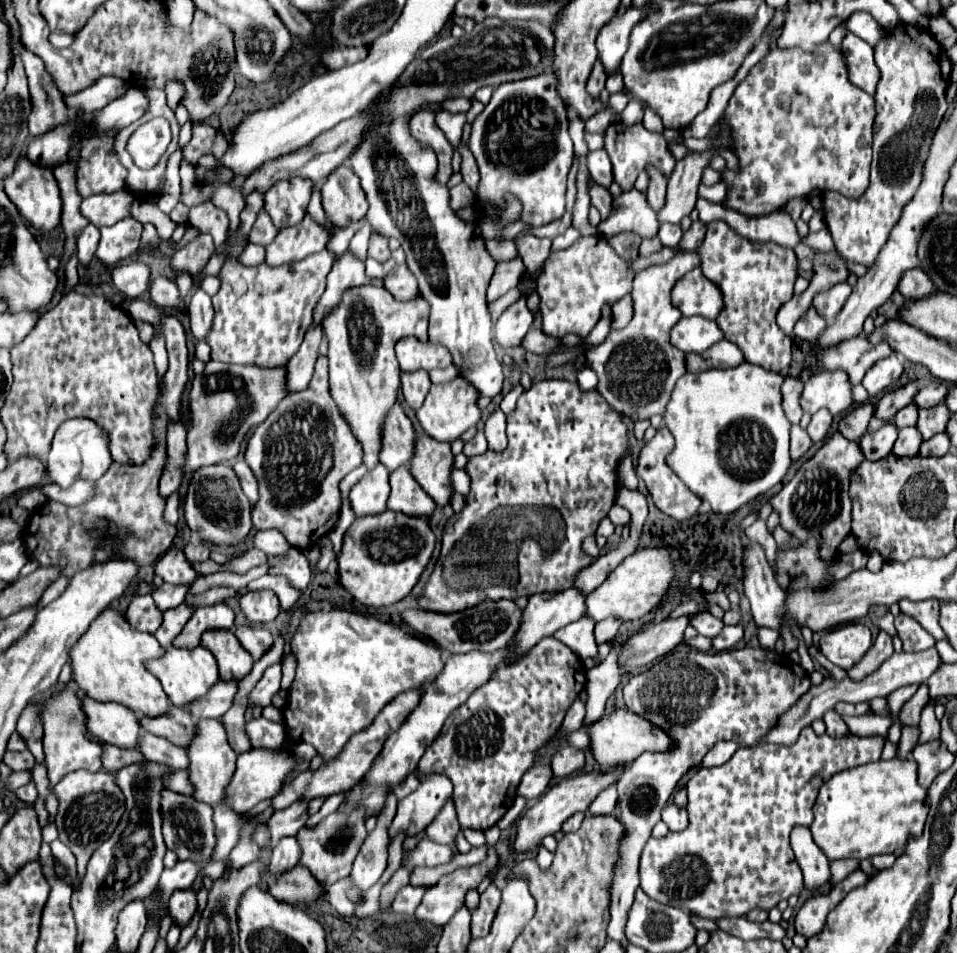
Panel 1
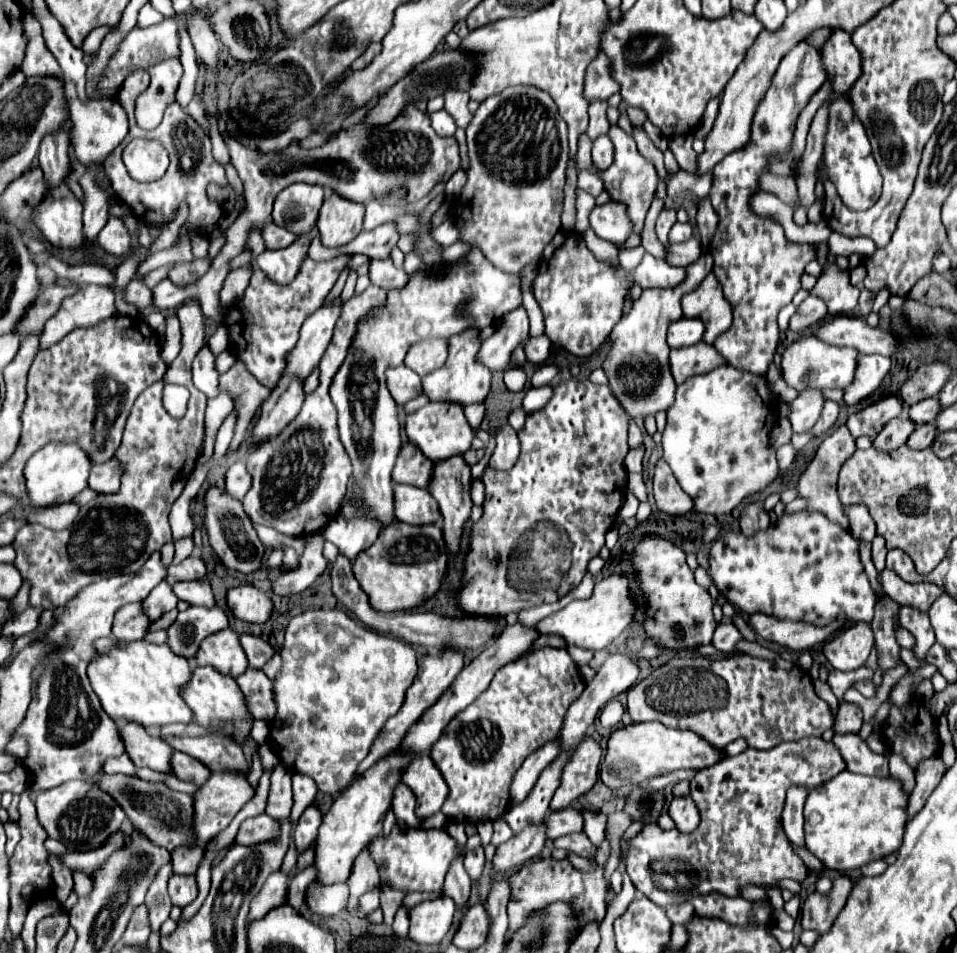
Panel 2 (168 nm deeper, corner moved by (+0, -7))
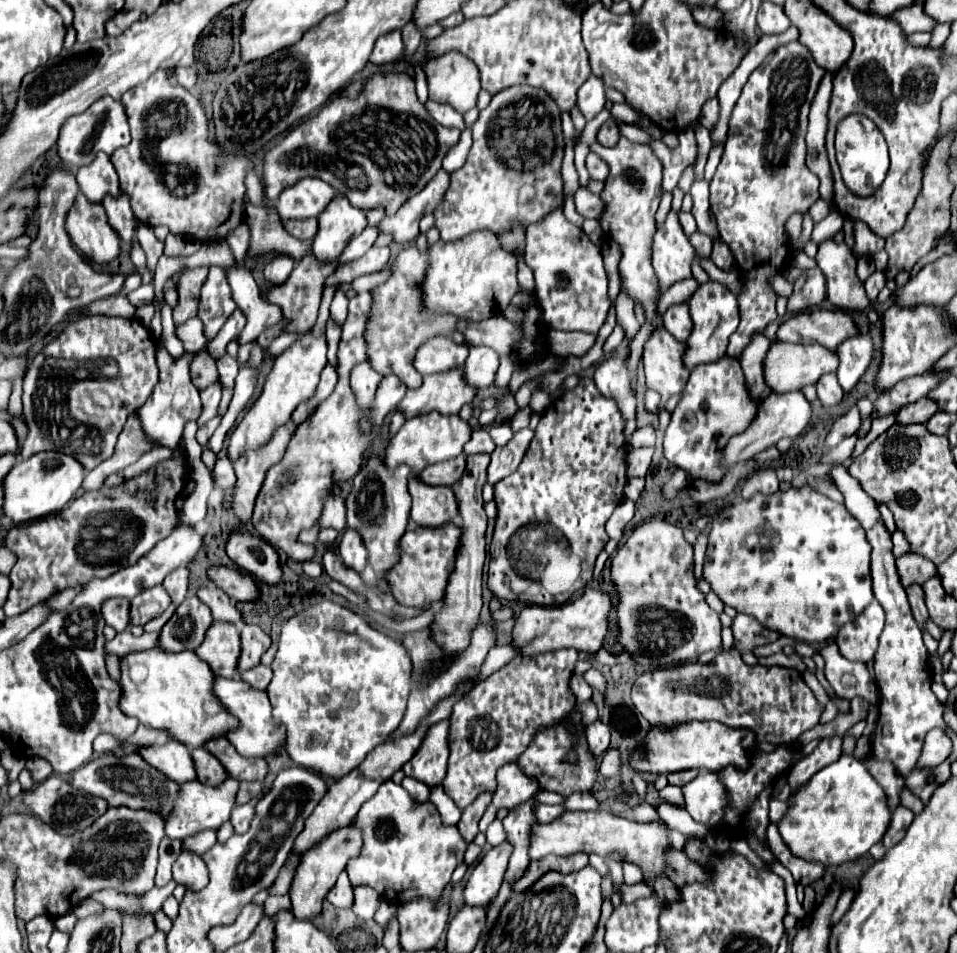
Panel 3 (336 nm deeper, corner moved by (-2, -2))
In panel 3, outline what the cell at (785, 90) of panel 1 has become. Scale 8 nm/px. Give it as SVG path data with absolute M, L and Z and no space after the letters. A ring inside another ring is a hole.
M850 114L836 126L836 152L838 152L838 164L842 170L842 178L846 188L852 194L858 194L862 198L874 194L888 172L888 148L886 142L876 128L876 124L862 116L862 114Z

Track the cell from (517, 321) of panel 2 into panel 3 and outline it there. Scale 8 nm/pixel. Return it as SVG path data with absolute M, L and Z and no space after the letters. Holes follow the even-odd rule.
M470 346L470 356L464 366L464 378L476 388L486 388L494 382L498 364L498 354L488 346Z

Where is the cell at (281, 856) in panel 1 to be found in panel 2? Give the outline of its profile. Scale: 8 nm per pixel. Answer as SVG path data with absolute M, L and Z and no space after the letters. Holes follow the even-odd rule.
M276 871L276 875L272 875L272 879L268 879L268 883L264 883L264 887L256 895L256 899L252 899L250 911L246 917L246 925L250 925L256 919L262 919L268 911L278 907L284 901L284 895L286 895L286 875Z

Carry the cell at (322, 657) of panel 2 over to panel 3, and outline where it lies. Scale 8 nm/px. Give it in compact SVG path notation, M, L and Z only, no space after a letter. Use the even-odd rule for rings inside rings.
M320 602L292 616L280 632L278 652L272 662L272 682L268 698L276 726L284 726L284 750L294 764L338 780L358 768L366 754L390 736L390 730L402 722L414 666L400 640L394 640L374 628L364 618L340 604Z

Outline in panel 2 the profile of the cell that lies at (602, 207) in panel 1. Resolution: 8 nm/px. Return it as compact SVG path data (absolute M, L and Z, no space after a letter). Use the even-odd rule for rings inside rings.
M580 171L578 173L578 187L584 189L586 193L590 193L592 197L598 197L604 189L604 185L600 183L600 177L594 175L592 171Z

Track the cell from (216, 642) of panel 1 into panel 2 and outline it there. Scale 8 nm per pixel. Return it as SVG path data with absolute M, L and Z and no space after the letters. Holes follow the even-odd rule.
M222 629L214 635L208 635L194 657L194 663L198 667L212 665L218 673L240 677L248 669L246 653L238 641L238 635L232 629Z

